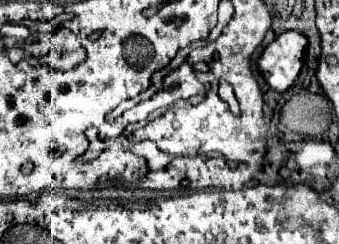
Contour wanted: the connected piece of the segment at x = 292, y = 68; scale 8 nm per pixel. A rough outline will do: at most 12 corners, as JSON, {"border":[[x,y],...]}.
{"border":[[298,31],[278,35],[258,69],[280,93],[304,65],[308,39]]}

